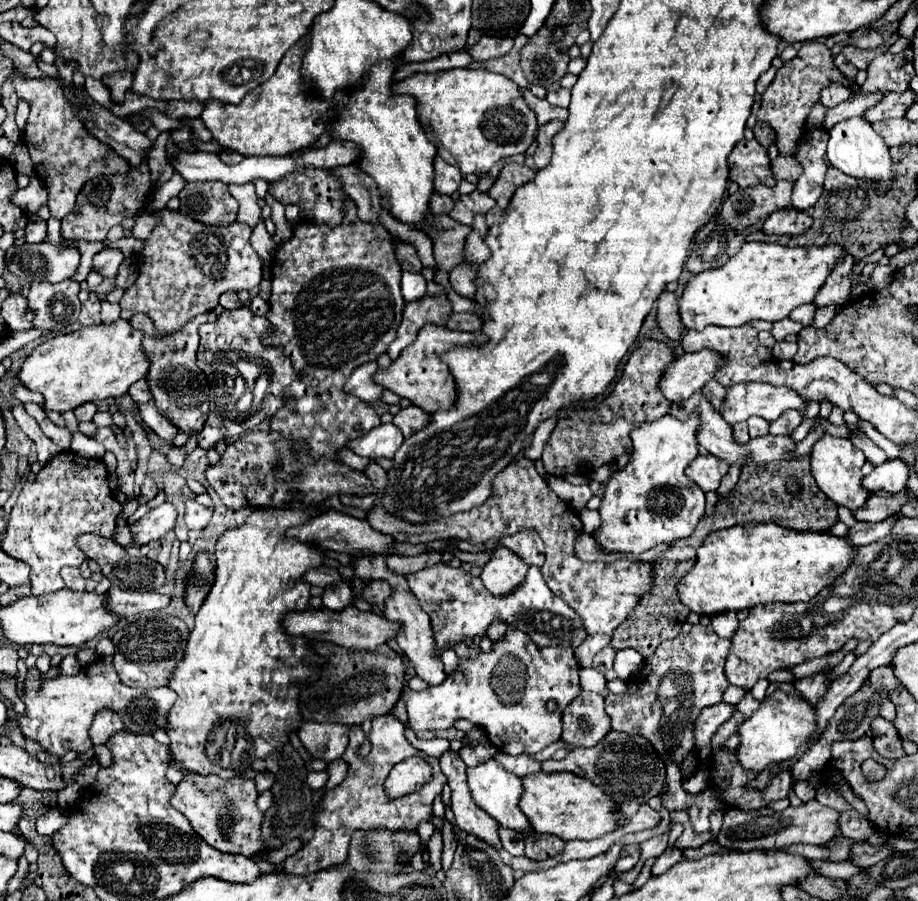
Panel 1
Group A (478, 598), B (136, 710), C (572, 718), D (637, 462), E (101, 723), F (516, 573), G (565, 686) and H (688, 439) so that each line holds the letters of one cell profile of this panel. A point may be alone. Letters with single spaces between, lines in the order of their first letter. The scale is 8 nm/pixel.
A
B
C
D H
E
F
G

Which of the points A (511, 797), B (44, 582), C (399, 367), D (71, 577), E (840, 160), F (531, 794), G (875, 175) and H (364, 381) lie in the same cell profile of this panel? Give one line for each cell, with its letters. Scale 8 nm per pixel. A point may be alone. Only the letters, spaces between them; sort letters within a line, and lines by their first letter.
A
B
C
D
E G
F
H

